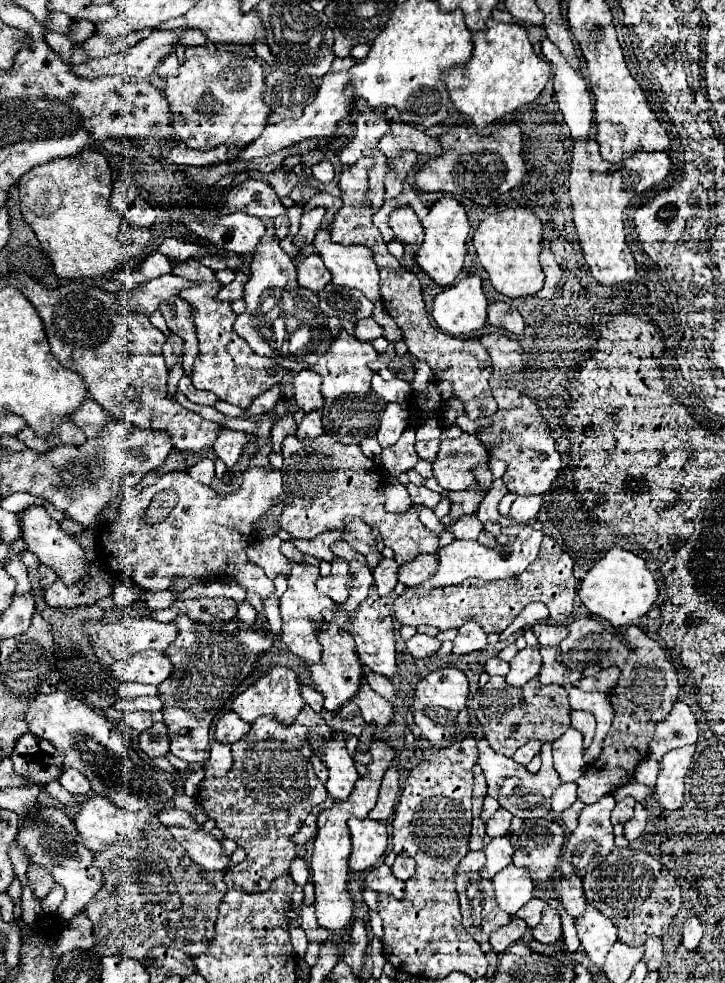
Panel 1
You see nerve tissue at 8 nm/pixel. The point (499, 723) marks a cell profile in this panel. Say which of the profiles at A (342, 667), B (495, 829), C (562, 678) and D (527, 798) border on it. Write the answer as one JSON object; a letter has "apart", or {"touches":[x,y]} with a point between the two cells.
{"A":"apart","B":"apart","C":{"touches":[550,684]},"D":{"touches":[493,748]}}

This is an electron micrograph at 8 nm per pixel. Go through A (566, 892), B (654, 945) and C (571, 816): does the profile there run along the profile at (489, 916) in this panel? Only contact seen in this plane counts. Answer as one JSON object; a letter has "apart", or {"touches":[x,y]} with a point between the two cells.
{"A":"apart","B":"apart","C":"apart"}

